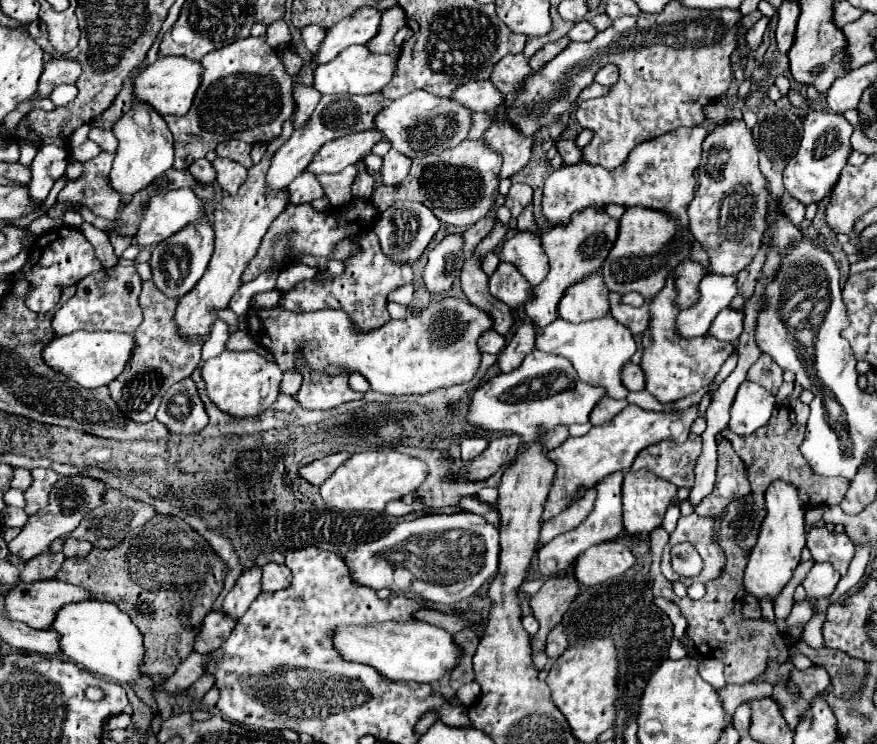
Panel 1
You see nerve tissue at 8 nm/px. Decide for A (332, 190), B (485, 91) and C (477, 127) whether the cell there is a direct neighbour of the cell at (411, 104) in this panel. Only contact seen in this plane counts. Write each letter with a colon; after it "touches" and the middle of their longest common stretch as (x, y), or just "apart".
A: apart
B: touches (460, 106)
C: touches (470, 125)

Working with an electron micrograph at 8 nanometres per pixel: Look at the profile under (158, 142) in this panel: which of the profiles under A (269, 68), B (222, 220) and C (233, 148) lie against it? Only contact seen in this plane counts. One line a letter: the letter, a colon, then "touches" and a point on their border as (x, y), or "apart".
A: touches (172, 137)
B: apart
C: apart

